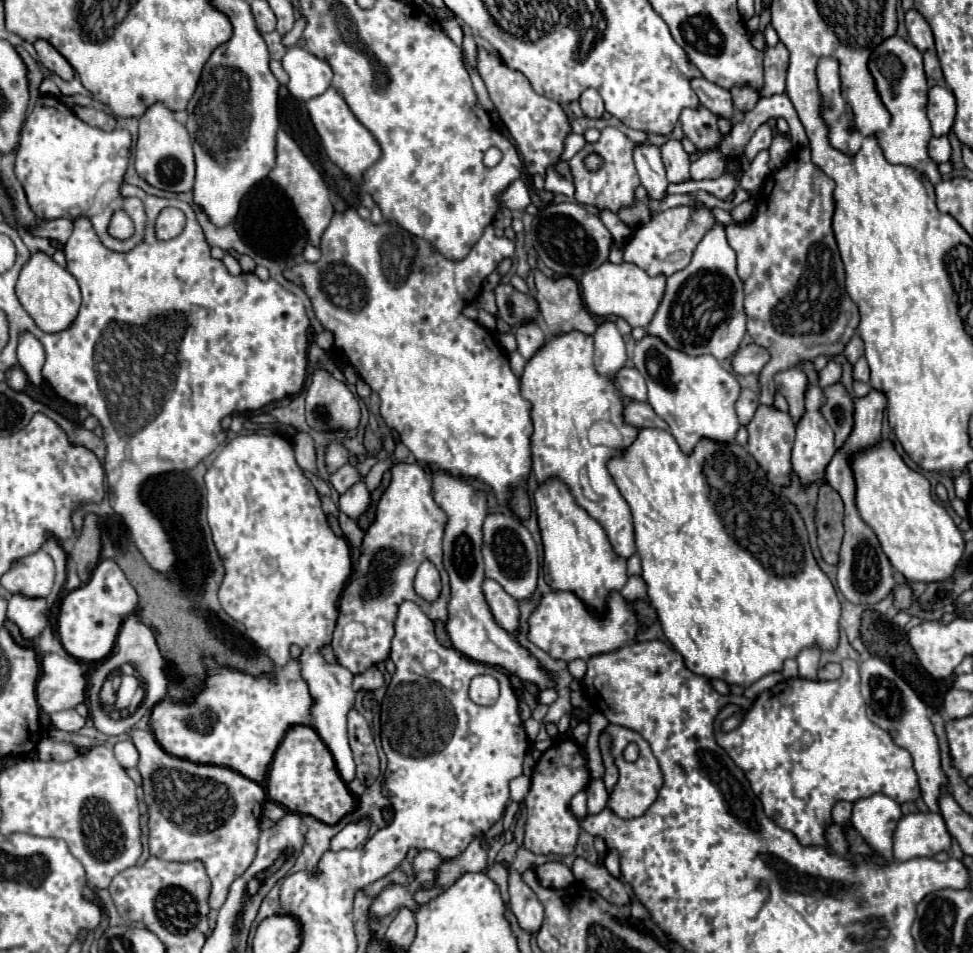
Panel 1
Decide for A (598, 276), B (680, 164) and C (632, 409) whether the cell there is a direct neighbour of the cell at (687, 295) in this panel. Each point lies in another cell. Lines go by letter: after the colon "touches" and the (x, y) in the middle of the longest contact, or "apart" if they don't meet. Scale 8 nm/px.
A: touches (658, 304)
B: apart
C: apart

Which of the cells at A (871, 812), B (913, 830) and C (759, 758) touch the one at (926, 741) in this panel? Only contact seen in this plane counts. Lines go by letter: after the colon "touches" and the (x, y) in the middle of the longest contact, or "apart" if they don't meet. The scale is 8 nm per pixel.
A: apart
B: touches (931, 811)
C: touches (888, 732)

